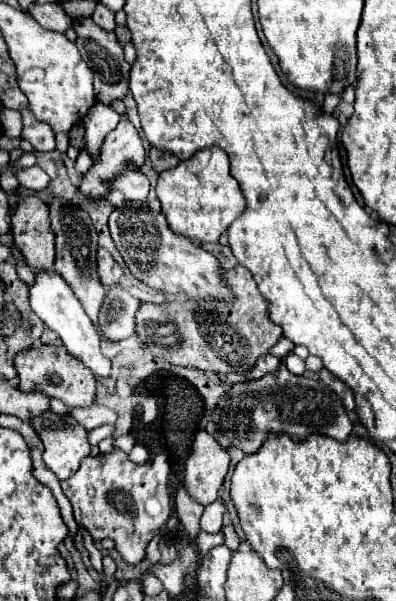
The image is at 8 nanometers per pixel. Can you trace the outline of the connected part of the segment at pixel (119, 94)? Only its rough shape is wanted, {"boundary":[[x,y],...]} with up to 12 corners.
{"boundary":[[92,18],[74,24],[76,46],[94,72],[96,100],[128,92],[130,66],[114,32]]}

